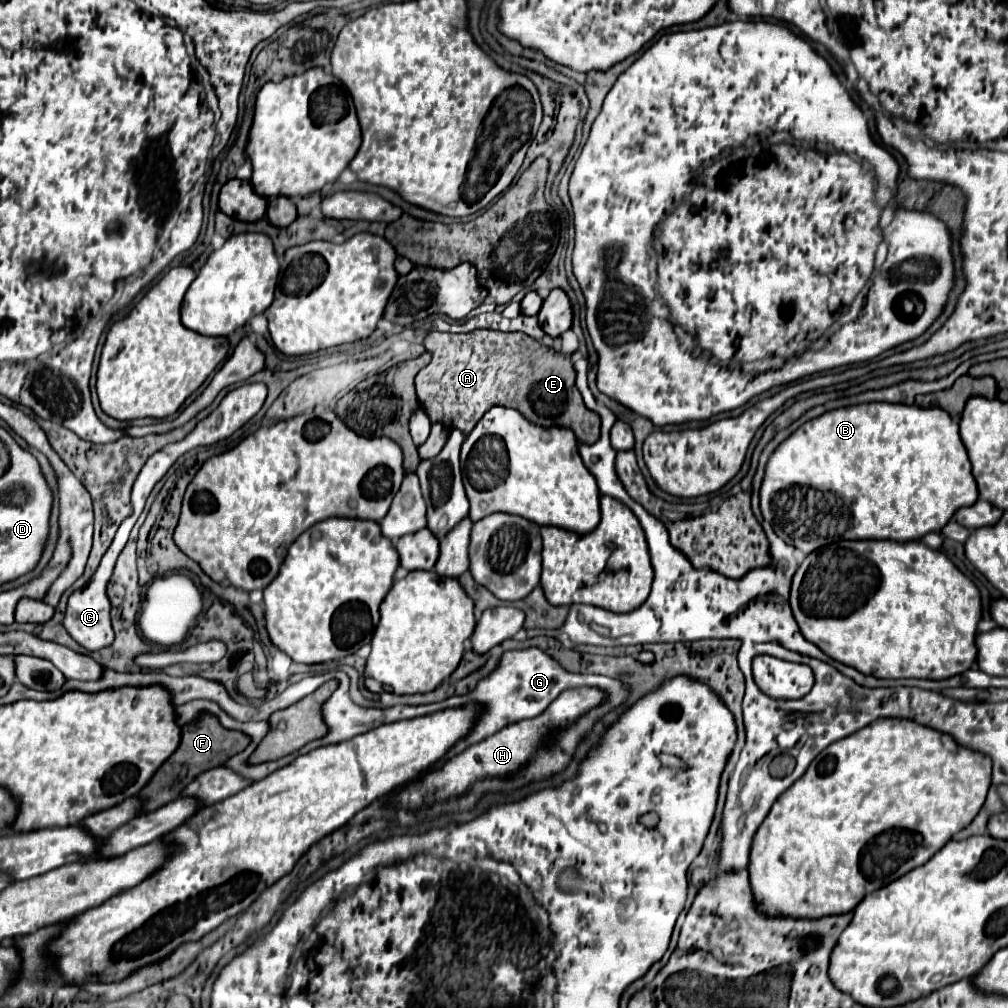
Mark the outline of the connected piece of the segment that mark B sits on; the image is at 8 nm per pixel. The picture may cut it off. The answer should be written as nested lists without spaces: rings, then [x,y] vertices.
[[[862,403],[862,405],[850,405],[826,411],[820,417],[814,417],[806,421],[802,427],[798,427],[788,439],[784,439],[774,453],[768,459],[766,473],[760,487],[760,511],[764,519],[774,527],[774,531],[790,545],[798,547],[806,555],[812,553],[818,547],[824,547],[832,541],[840,539],[894,539],[894,541],[918,541],[930,531],[940,531],[948,519],[952,519],[954,511],[964,505],[972,505],[978,499],[976,481],[972,477],[972,467],[964,449],[964,443],[958,435],[958,423],[944,413],[944,409],[924,409],[918,405],[900,405],[900,403]]]

